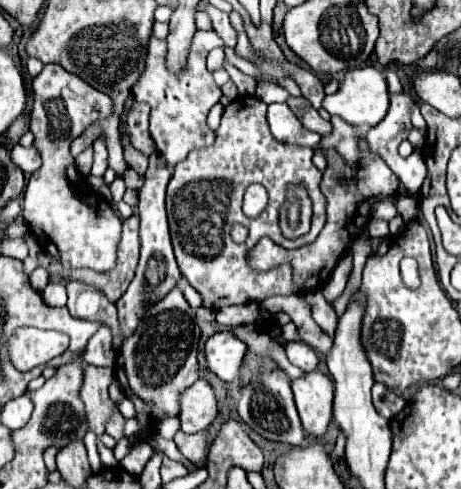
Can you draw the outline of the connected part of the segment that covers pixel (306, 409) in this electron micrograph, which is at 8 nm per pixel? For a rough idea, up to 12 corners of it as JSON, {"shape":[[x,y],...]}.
{"shape":[[321,371],[293,381],[303,429],[321,437],[331,421],[333,381]]}

